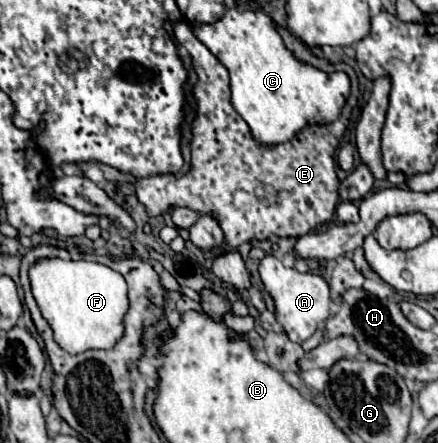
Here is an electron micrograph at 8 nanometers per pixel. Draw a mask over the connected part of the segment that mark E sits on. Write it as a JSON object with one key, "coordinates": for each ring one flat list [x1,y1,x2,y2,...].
{"coordinates":[[188,21,174,25,174,39,188,49,198,75,192,89,198,103,196,117,190,125,192,169,179,179,174,174,164,174,136,181,136,197,146,207,146,213,158,217,174,207,208,213,220,223,230,249,270,237,300,237,332,221,340,185,332,155,344,135,352,103,332,123,306,125,290,141,272,149,262,147,248,133,244,119,232,109,228,69,198,41]]}

